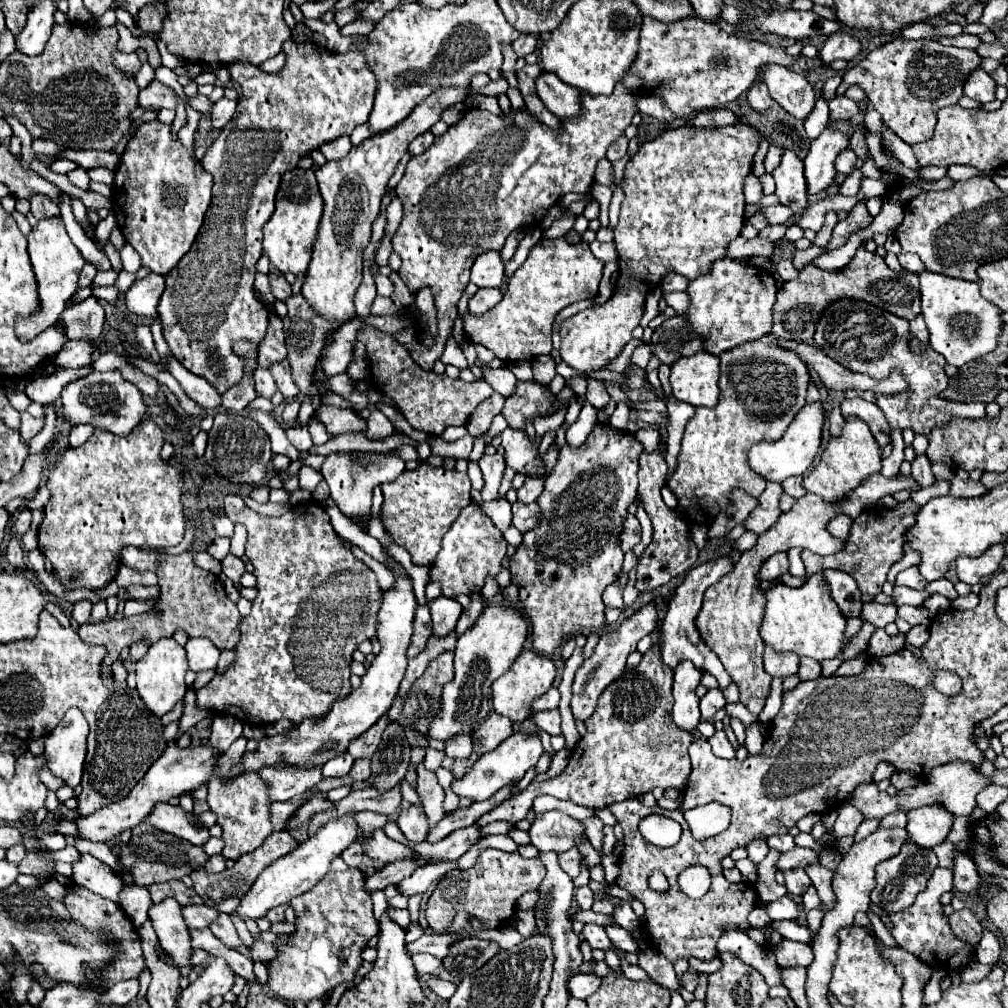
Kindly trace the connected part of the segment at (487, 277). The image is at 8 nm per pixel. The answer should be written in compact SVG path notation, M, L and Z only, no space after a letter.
M486 251L476 257L472 265L470 281L478 287L500 287L504 277L504 263L498 257L498 251Z

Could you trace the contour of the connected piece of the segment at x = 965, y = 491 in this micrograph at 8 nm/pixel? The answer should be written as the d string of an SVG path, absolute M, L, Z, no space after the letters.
M954 479L952 481L952 491L950 495L952 497L980 497L984 493L988 493L990 489L986 485L982 485L980 481L962 481L962 479Z

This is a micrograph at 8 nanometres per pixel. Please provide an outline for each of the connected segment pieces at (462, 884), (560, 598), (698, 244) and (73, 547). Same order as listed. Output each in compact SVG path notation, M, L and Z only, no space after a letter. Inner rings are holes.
M488 847L478 855L474 867L466 871L454 869L438 881L428 899L426 921L436 933L442 933L450 927L458 911L468 911L472 917L478 917L484 929L498 929L516 915L516 901L524 893L538 889L544 875L546 869L542 869L542 861L524 859L518 853L504 853Z
M596 425L584 445L560 449L558 463L544 481L544 491L538 497L542 511L540 527L528 531L520 549L516 549L510 559L512 581L520 585L520 603L526 617L532 623L534 649L538 653L554 653L564 639L576 633L588 633L606 625L604 619L604 589L616 579L618 569L622 567L624 553L620 549L620 531L622 521L628 515L628 505L636 497L638 489L638 457L644 451L642 443L628 431L612 429L610 425Z
M740 123L722 129L678 127L676 131L666 131L638 149L624 171L624 201L620 221L614 229L614 243L618 249L618 281L614 295L604 305L588 307L560 323L560 357L564 363L582 373L608 369L632 339L632 331L640 325L646 295L660 285L666 273L678 273L694 281L694 277L710 273L710 265L718 257L726 257L730 241L734 241L744 227L746 203L742 183L752 171L752 157L756 151L758 131Z
M146 419L142 421L130 435L126 437L118 437L118 435L112 435L108 431L102 431L102 429L96 429L94 435L82 445L82 447L68 447L64 451L64 455L60 457L60 461L54 465L54 469L50 471L48 475L48 481L46 481L46 487L50 489L50 501L46 503L44 507L44 521L38 529L38 549L44 553L44 557L52 563L58 579L68 587L68 589L76 589L76 587L86 587L86 589L100 589L104 587L106 583L110 583L114 579L114 573L118 571L118 565L120 565L120 551L124 545L134 545L134 547L174 547L182 541L184 537L184 513L182 513L182 503L180 503L180 489L182 489L182 477L180 473L166 465L162 459L160 459L160 449L164 445L164 435L162 435L162 429ZM72 577L78 577L76 581L72 581Z

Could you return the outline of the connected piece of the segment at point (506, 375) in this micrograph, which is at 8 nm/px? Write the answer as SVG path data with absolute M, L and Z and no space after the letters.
M484 367L482 371L484 371L484 379L494 387L496 393L500 393L502 397L510 397L510 393L514 393L514 385L518 383L518 379L510 369Z

